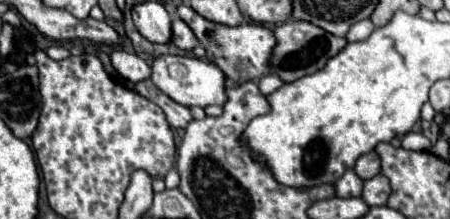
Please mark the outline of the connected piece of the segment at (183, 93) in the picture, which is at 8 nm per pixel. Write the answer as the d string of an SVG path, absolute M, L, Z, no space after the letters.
M163 55L153 61L153 75L151 81L157 89L169 95L175 103L185 107L207 107L207 105L223 105L225 103L225 81L223 73L209 61L197 57L175 57Z

